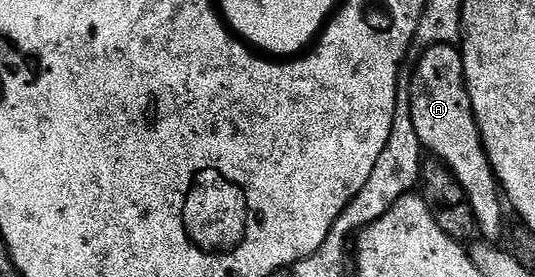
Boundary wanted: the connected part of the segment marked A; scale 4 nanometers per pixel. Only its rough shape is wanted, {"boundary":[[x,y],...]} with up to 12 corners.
{"boundary":[[426,47],[408,80],[422,148],[463,185],[480,234],[502,200],[461,52]]}

